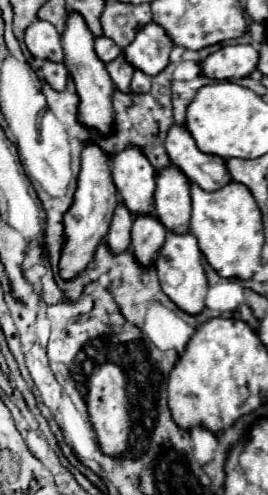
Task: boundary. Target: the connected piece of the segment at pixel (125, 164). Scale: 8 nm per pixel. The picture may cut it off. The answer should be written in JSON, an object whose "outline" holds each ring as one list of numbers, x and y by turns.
{"outline":[[127,148,111,158,111,174,123,204,137,214,153,214,155,170,139,148]]}

